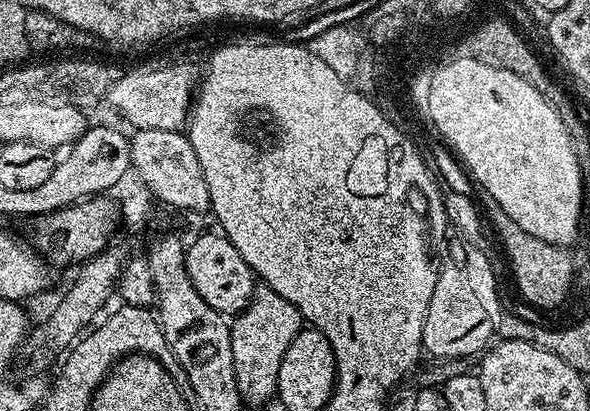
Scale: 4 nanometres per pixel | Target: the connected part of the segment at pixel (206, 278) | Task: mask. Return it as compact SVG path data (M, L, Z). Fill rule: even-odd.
M221 231L206 232L198 236L194 241L185 245L186 270L188 278L192 280L192 286L212 306L212 310L222 313L227 318L233 318L248 306L248 302L256 287L256 277L248 262L240 258L240 250L232 246L232 242Z

